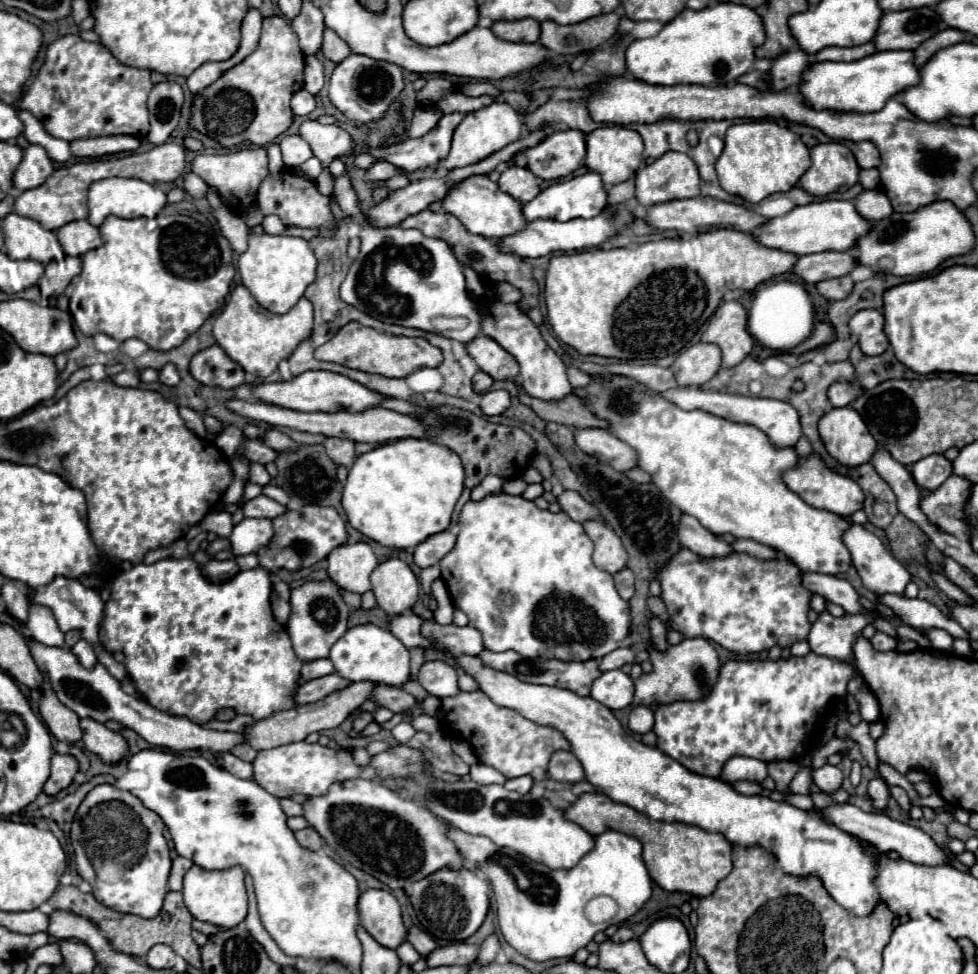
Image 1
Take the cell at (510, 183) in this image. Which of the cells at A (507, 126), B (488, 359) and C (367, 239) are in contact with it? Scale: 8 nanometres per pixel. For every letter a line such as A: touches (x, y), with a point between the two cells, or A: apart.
A: apart
B: apart
C: apart

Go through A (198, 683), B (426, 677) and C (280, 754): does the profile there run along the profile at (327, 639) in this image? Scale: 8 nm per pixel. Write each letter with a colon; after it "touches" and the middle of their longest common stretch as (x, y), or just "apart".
A: touches (292, 645)
B: apart
C: apart

